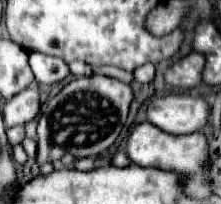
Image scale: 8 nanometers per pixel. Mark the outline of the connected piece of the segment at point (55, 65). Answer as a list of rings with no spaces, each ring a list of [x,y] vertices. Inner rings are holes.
[[[29,53],[29,65],[39,83],[57,83],[69,75],[69,67],[63,59],[45,53]]]

